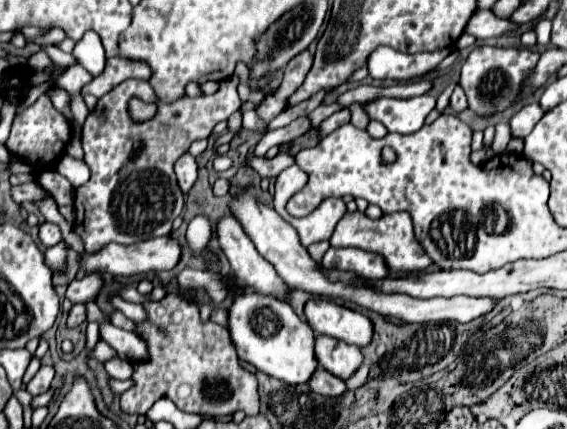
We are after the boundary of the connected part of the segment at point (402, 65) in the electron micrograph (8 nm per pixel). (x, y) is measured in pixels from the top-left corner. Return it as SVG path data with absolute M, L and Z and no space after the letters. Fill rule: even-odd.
M381 46L373 50L367 60L369 76L379 80L411 80L433 70L449 52L449 48L443 48L437 52L403 54L389 46Z

